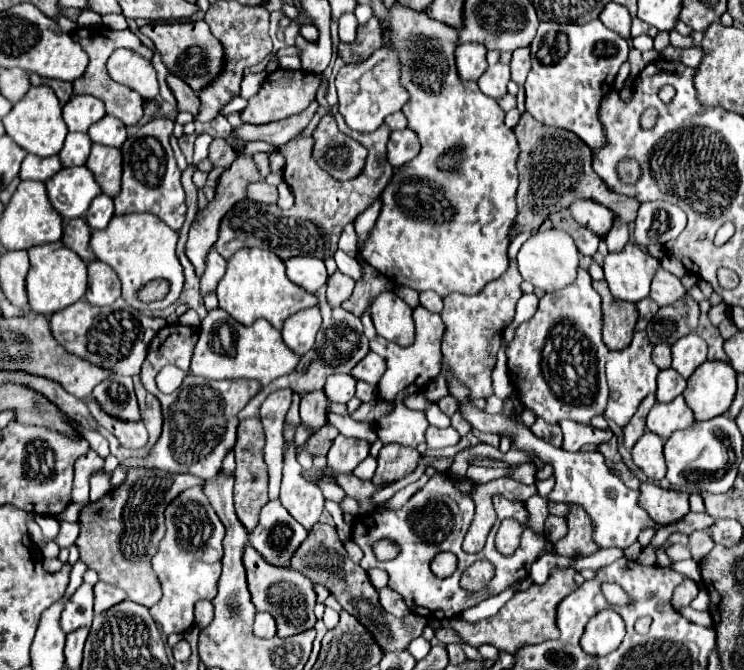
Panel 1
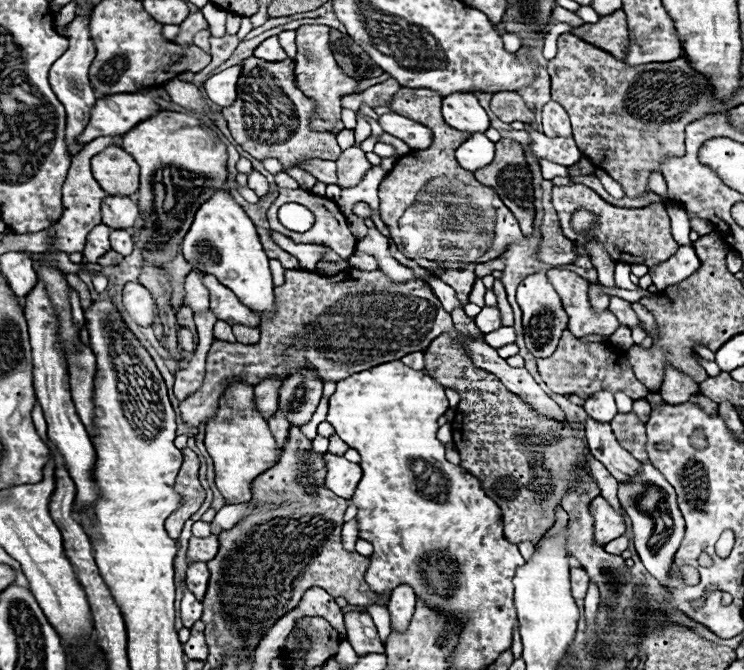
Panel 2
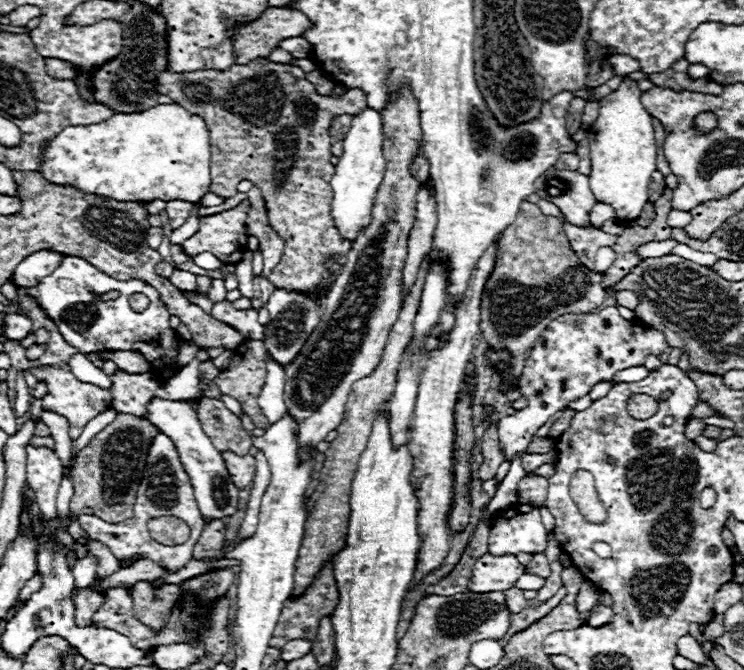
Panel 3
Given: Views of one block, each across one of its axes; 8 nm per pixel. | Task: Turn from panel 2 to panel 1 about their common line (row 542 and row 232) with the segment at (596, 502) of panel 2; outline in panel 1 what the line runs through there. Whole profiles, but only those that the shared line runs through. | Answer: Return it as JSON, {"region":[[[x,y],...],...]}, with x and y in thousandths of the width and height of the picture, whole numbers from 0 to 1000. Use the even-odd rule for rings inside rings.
{"region":[[[774,299],[766,304],[766,316],[777,334],[815,355],[815,346],[820,343],[820,334],[823,334],[823,316],[815,307],[798,299]]]}

